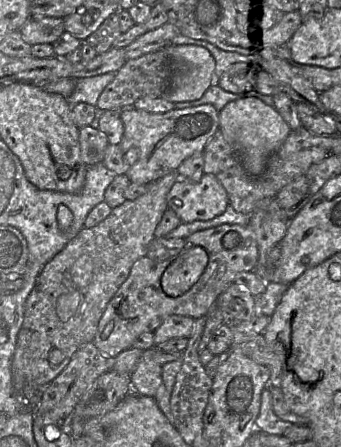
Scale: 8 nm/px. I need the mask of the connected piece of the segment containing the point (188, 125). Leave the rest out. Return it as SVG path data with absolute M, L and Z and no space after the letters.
M203 104L200 106L184 108L184 109L173 109L165 113L149 113L144 110L135 109L134 107L125 107L121 109L120 118L124 125L123 137L122 137L121 142L119 143L119 146L121 148L123 155L131 148L135 148L138 153L137 161L134 164L130 165L128 171L126 172L126 175L128 176L130 182L137 183L137 184L149 184L165 176L166 174L170 172L175 172L177 167L181 164L183 160L192 156L195 153L202 153L207 141L216 132L216 130L219 129L219 111L217 111L215 107L211 104Z

